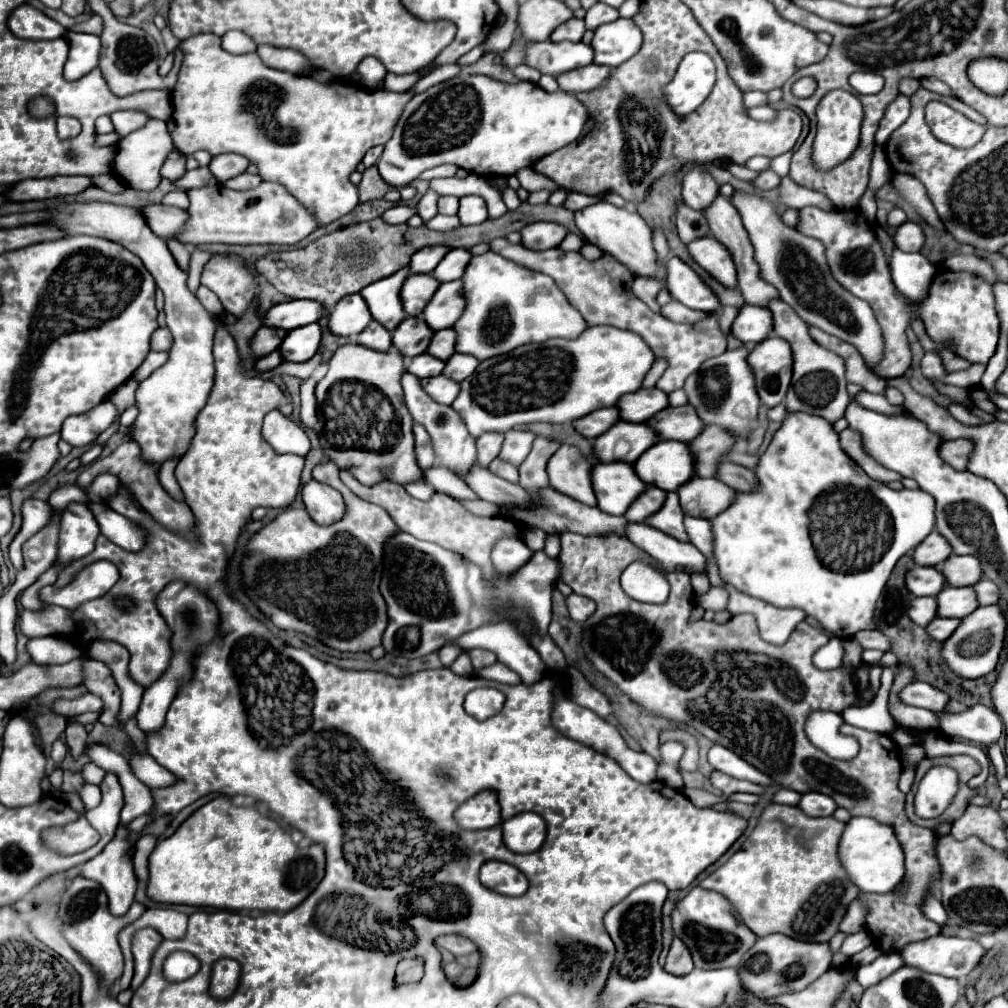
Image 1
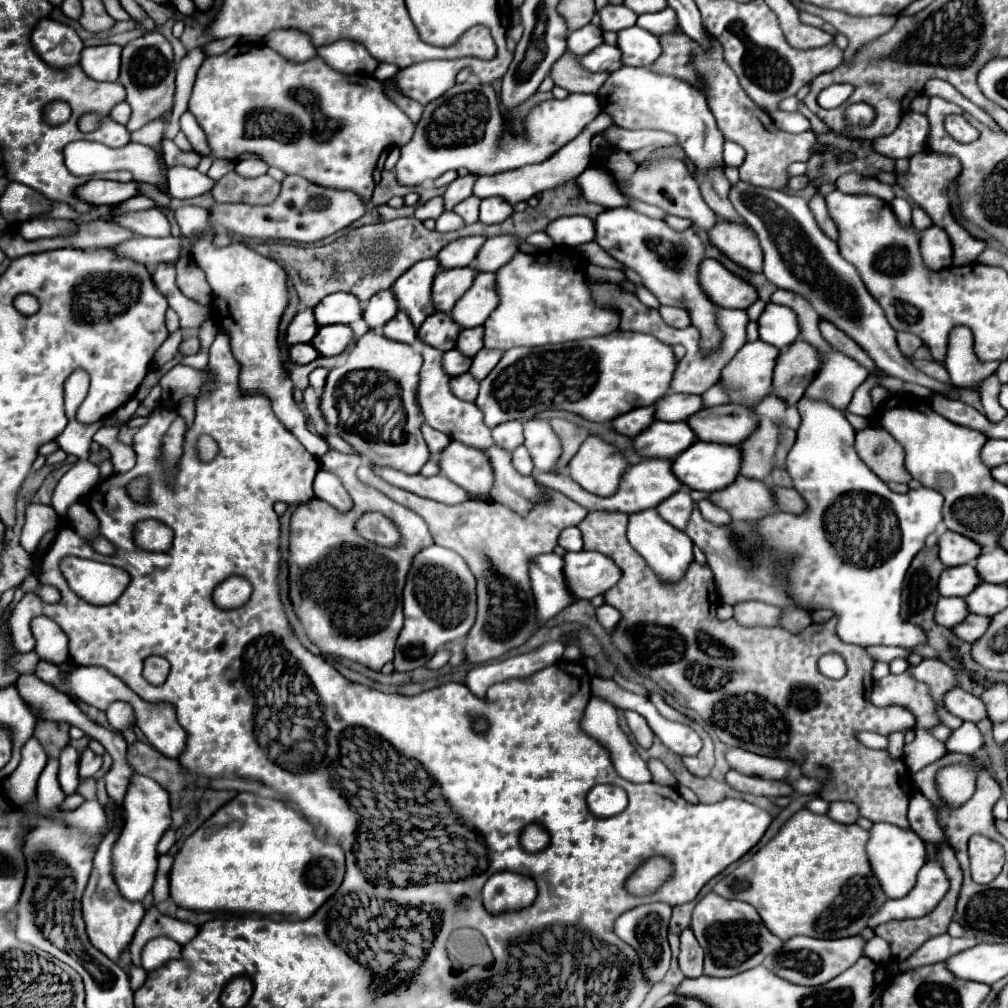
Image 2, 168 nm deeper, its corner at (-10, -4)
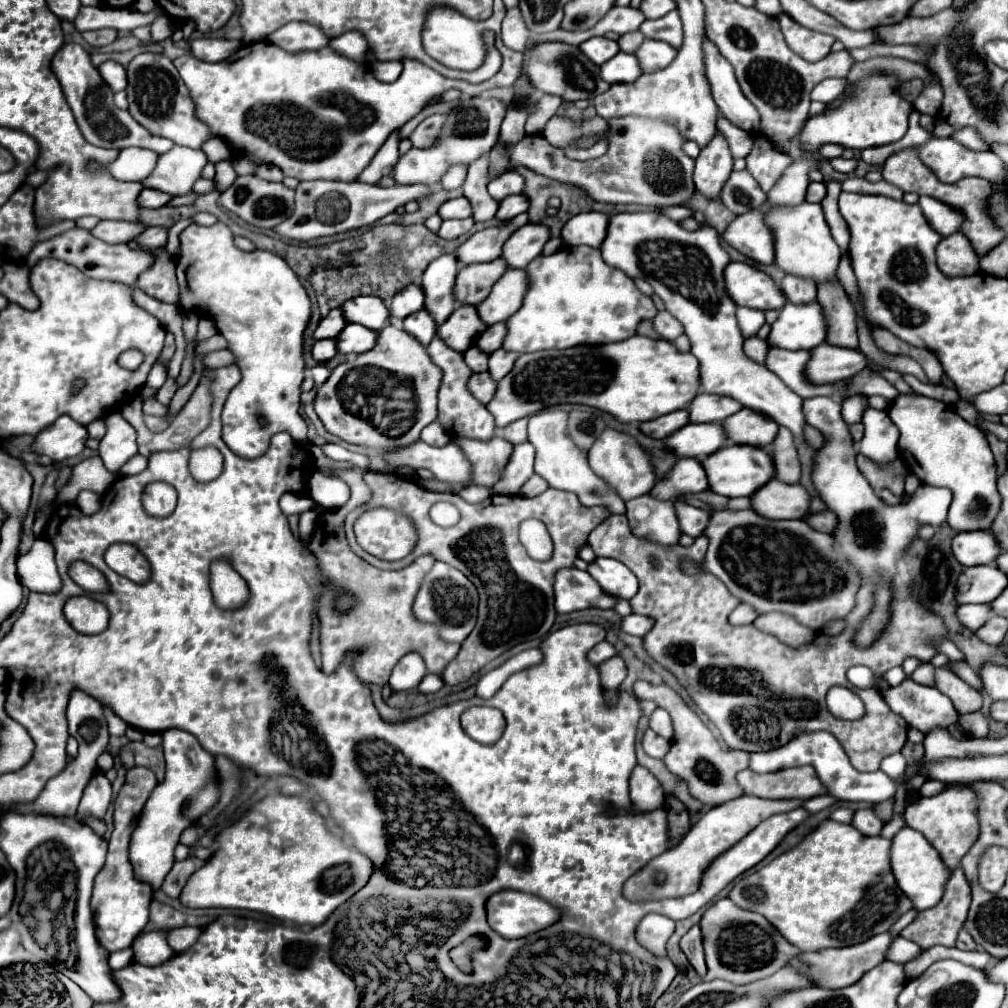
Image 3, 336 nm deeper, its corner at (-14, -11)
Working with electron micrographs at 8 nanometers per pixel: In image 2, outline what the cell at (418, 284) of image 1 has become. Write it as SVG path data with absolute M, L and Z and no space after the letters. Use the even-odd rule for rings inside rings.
M456 267L456 269L442 269L432 287L432 299L436 305L436 311L450 313L456 301L472 287L474 277L478 275L476 267Z

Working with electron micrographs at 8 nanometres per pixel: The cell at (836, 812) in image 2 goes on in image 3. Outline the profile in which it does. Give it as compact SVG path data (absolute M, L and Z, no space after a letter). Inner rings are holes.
M856 810L852 826L856 826L856 830L860 830L866 836L876 836L884 824L878 822L878 816L872 810Z

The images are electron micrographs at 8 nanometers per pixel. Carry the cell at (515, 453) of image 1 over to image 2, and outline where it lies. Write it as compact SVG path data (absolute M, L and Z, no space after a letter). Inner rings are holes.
M528 419L524 421L524 445L528 447L534 469L550 473L562 455L562 445L558 435L552 431L548 419Z

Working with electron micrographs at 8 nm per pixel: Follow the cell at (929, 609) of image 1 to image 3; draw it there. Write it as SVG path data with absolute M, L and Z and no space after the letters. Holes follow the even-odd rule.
M978 604L978 606L958 606L956 618L968 630L978 630L990 618L990 608L988 608L988 604L986 606L982 606L982 604Z

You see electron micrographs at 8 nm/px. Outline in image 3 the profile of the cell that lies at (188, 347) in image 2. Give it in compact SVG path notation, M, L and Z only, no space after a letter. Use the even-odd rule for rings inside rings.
M214 350L208 354L202 354L202 362L206 368L218 368L218 366L226 366L234 362L234 356L230 350Z

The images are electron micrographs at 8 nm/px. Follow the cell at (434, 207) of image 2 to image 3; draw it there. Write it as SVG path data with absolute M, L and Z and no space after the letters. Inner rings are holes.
M454 198L454 200L446 200L440 208L438 214L442 220L450 220L450 218L468 218L472 214L470 202L466 198Z

